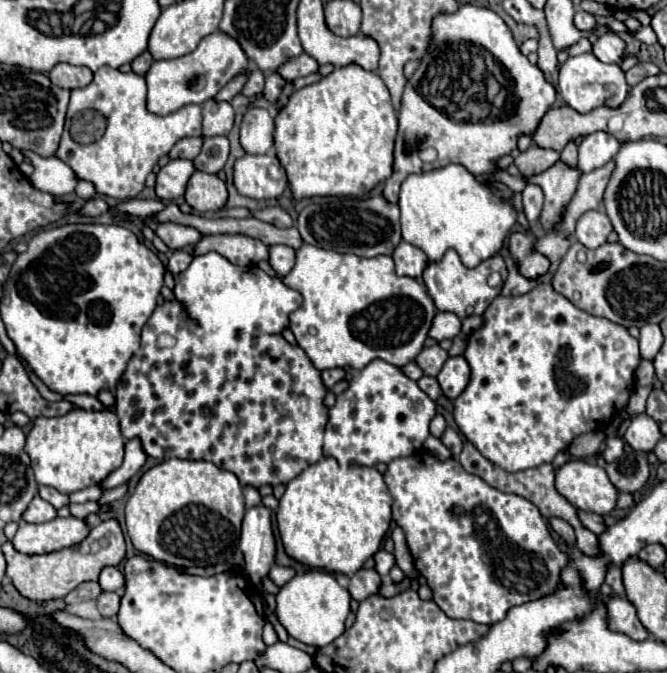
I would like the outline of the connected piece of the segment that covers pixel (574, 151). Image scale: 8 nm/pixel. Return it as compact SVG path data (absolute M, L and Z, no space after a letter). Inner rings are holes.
M570 141L570 143L564 147L564 151L560 153L560 157L562 157L562 161L566 161L568 165L576 167L576 157L578 157L578 145L576 145L576 141Z

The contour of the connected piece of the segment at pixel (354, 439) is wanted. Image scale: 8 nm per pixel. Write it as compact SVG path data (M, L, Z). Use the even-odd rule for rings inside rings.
M374 359L370 365L366 365L352 381L350 387L336 397L336 405L330 409L330 419L324 433L324 455L336 457L340 465L376 465L376 463L390 463L398 457L408 457L414 451L422 449L424 439L430 435L428 425L432 417L436 415L436 403L420 391L416 381L408 379L398 367Z

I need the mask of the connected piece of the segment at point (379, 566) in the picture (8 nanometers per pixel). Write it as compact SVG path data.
M380 549L380 551L376 551L376 555L374 555L374 569L380 573L380 577L382 579L388 579L388 571L390 571L390 567L394 565L394 555L392 553L388 553L388 551L384 551L384 549Z

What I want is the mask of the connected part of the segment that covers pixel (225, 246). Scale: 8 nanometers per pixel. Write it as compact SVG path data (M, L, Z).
M204 235L194 245L194 255L206 255L206 251L218 251L234 265L256 265L268 257L268 245L246 235Z

